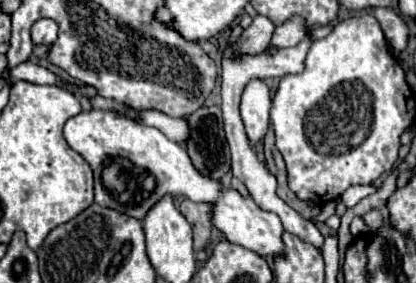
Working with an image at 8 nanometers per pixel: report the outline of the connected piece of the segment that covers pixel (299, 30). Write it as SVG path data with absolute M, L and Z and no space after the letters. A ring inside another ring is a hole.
M290 17L286 23L278 25L274 29L274 35L272 35L272 41L268 45L270 47L276 47L276 49L284 49L284 47L294 47L298 45L304 37L308 35L308 27L304 23L302 17Z

